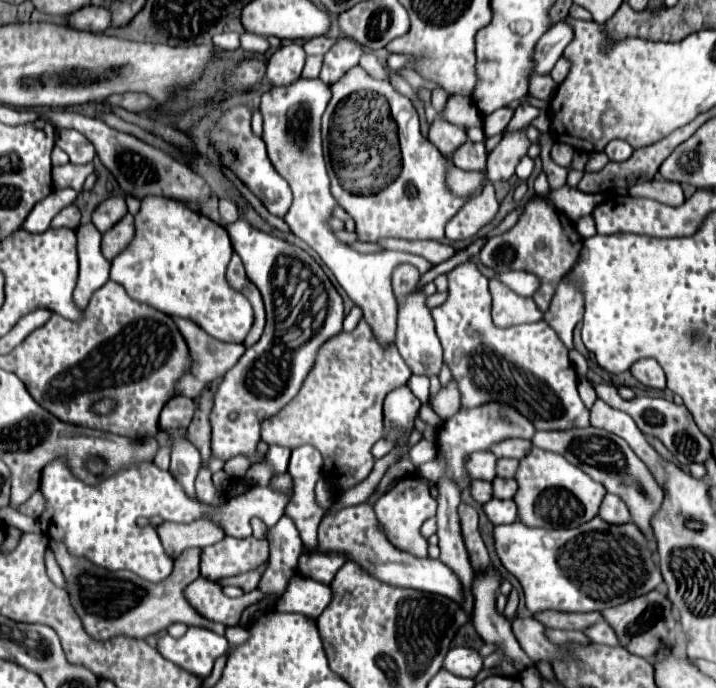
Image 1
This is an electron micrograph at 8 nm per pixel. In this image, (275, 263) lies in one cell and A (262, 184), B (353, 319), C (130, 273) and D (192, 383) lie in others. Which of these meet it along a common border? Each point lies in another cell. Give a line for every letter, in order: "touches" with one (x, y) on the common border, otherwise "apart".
A: apart
B: touches (342, 322)
C: touches (230, 239)
D: touches (236, 362)

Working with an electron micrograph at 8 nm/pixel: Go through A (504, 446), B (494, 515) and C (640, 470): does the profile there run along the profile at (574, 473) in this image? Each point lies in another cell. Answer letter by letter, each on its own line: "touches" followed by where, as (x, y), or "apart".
A: touches (526, 454)
B: touches (516, 507)
C: touches (573, 464)

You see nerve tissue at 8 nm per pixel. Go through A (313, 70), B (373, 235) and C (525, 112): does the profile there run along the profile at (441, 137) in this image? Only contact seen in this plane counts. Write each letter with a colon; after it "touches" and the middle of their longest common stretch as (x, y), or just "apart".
A: apart
B: touches (435, 146)
C: apart

